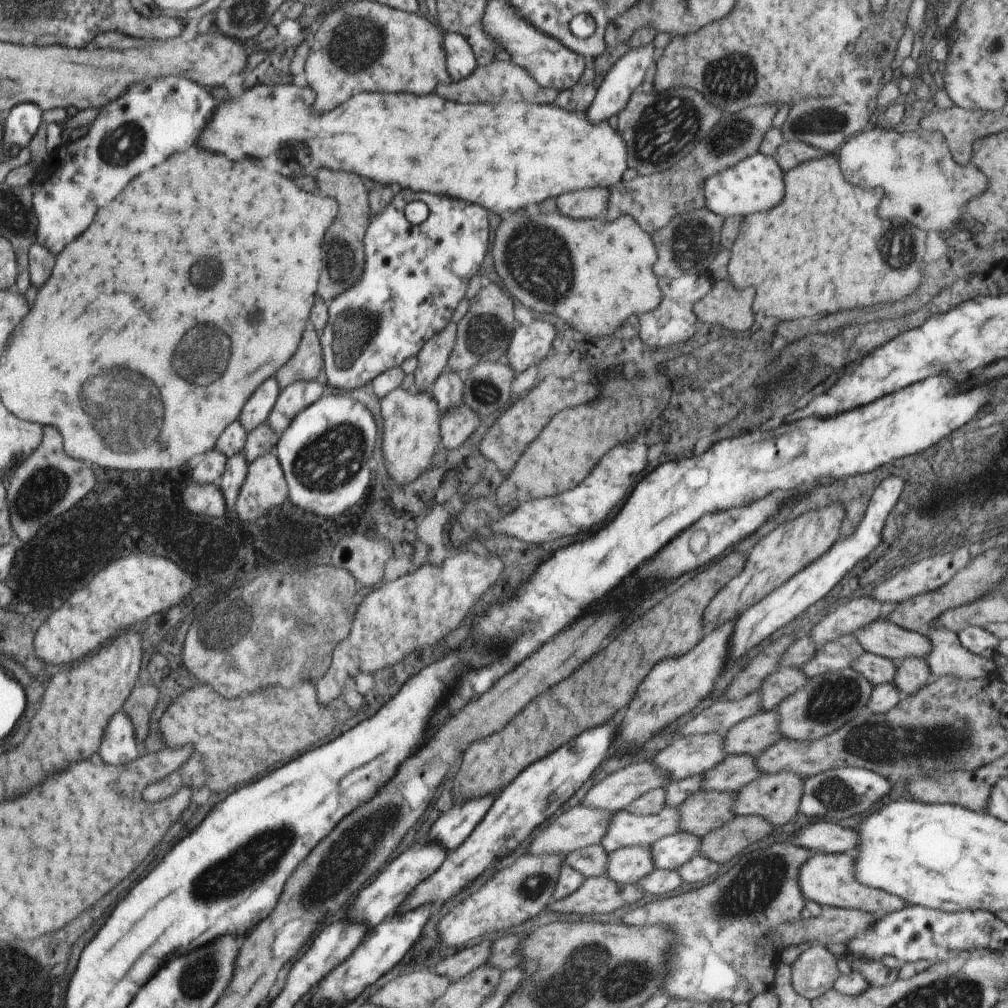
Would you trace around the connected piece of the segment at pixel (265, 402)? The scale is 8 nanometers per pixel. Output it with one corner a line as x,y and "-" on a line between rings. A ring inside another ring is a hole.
274,377
263,383
254,396
243,407
239,415
241,426
246,433
263,425
271,415
272,408
276,403
281,389

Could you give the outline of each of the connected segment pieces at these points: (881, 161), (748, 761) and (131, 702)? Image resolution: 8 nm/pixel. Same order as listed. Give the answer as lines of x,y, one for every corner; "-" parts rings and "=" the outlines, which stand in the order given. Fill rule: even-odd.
876,127
848,138
836,154
844,178
854,186
882,186
884,198
878,206
880,218
904,216
924,230
952,230
962,216
962,206
987,190
987,177
973,163
956,164
946,138
937,131
899,134
=
727,755
714,769
702,774
702,789
736,794
742,786
760,778
756,759
746,755
=
138,683
132,695
124,702
123,712
136,726
136,738
144,745
150,732
150,716
158,702
158,688
154,684

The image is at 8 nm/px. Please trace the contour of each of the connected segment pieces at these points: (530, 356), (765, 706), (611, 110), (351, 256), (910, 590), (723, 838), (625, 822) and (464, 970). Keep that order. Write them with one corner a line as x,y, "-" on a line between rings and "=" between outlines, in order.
538,320
529,325
521,325
511,334
511,342
507,350
509,366
515,373
522,373
530,366
536,365
550,354
556,330
548,320
=
780,667
766,676
760,688
760,712
772,711
782,700
809,684
809,677
800,667
=
650,42
648,46
642,46
642,48
632,48
608,70
602,85
597,89
592,105
587,109
588,122
600,124
624,110
630,96
634,96
640,90
643,81
651,77
650,74
652,74
656,62
654,60
655,50
654,42
=
320,170
318,174
318,182
320,182
320,192
330,195
336,200
339,206
338,214
332,222
332,226
328,228
328,234
324,238
324,270
320,276
320,298
324,302
337,298
338,294
342,294
348,286
356,284
358,278
362,276
364,270
365,256
363,251
363,239
366,233
366,228
370,224
369,210
369,194
362,184
362,178
356,174
336,174
330,170
=
958,548
958,550
952,550
949,554
940,554
930,556
920,560
920,562
914,562
910,566
902,568
900,572
896,572
894,576
885,580
882,584
874,589
872,598
878,600
878,602
884,603
900,603
904,600
914,598
923,593
931,592
932,590
941,588
944,584
947,584
961,569
966,568
971,562
974,552
966,550
966,548
=
736,815
721,828
701,837
700,855
721,865
742,853
747,846
771,834
774,827
760,816
=
665,808
656,815
636,815
623,809
612,813
601,846
607,853
628,846
648,846
660,838
676,835
678,828
677,808
=
484,940
480,944
468,946
461,952
447,956
442,962
436,964
434,972
442,976
448,976
451,983
462,980
470,972
482,967
490,958
490,950
493,941

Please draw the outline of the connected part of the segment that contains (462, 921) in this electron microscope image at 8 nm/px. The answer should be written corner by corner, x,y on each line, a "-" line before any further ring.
527,853
514,860
511,866
497,870
490,882
486,882
478,892
466,898
466,902
458,904
440,920
438,930
442,936
442,944
459,948
484,934
499,933
507,928
515,930
527,920
536,917
552,902
558,872
565,858
562,854
534,856

